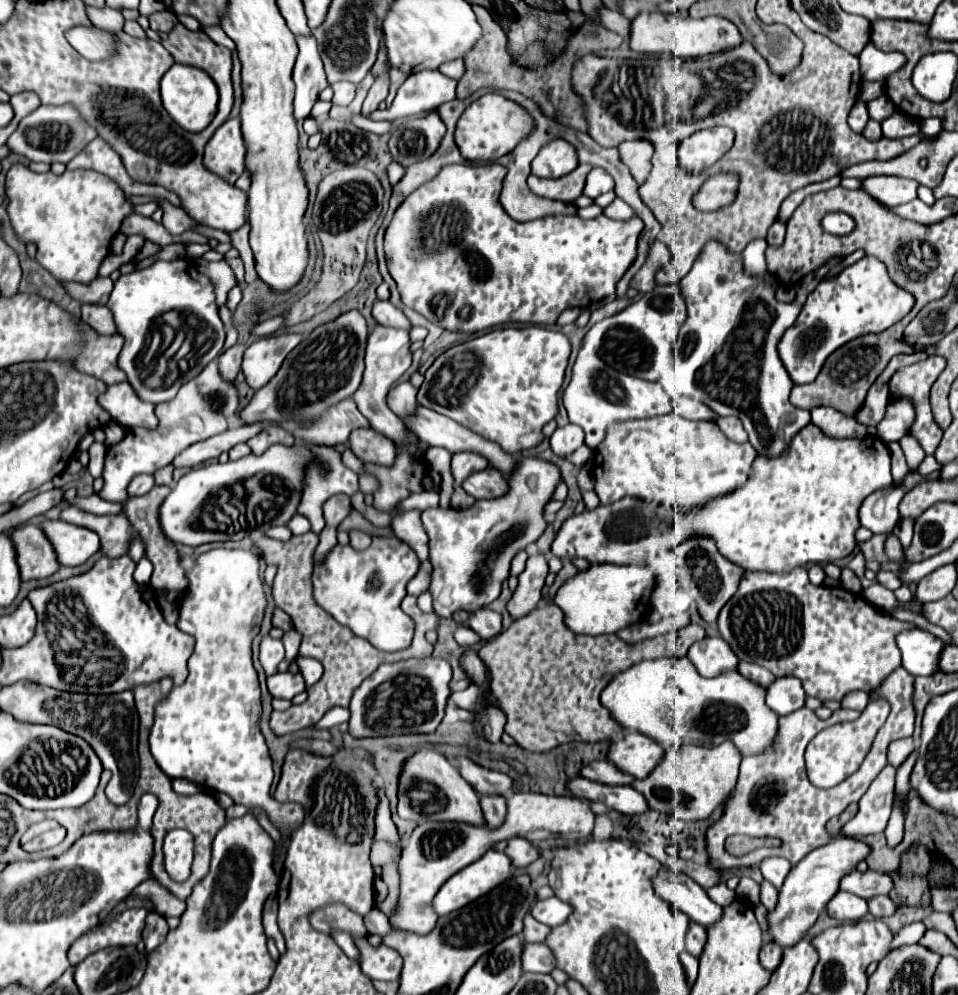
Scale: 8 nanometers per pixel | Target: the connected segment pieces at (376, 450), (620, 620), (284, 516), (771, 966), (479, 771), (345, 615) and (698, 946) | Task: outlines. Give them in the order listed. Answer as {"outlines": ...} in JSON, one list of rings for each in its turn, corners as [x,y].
{"outlines":[[[[353,429],[349,435],[351,451],[363,463],[377,463],[377,465],[393,465],[395,461],[395,445],[385,435],[373,429]]],[[[591,565],[567,579],[557,591],[553,603],[565,613],[565,623],[579,635],[617,633],[633,623],[643,621],[649,614],[651,592],[656,585],[654,573],[647,566]]],[[[273,445],[263,455],[249,453],[237,461],[209,463],[191,469],[175,483],[173,491],[161,505],[163,533],[173,543],[203,545],[213,541],[239,541],[253,531],[267,533],[271,527],[287,525],[289,519],[297,513],[297,505],[301,501],[301,489],[305,487],[305,481],[301,481],[301,469],[305,469],[305,461],[309,461],[309,453],[305,453],[301,445],[293,445],[293,447]]],[[[765,943],[761,947],[761,965],[767,969],[767,971],[775,971],[781,963],[781,955],[783,955],[783,949],[775,943]]],[[[459,757],[457,761],[461,767],[461,777],[465,777],[465,781],[469,781],[473,789],[477,789],[477,793],[501,793],[501,795],[511,793],[513,781],[511,777],[505,777],[505,773],[485,769],[469,761],[467,757]]],[[[373,537],[373,543],[365,551],[357,551],[351,545],[335,545],[329,557],[313,569],[313,599],[337,623],[349,627],[377,649],[387,653],[401,651],[411,645],[415,625],[399,605],[407,595],[405,585],[417,569],[419,559],[415,551],[397,537]]],[[[689,923],[689,933],[685,935],[685,947],[691,955],[699,957],[701,951],[703,951],[703,945],[707,941],[707,933],[705,933],[705,927],[697,925],[697,923]]]]}

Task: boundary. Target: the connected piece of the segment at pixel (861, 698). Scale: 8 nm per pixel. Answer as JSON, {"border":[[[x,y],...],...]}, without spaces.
{"border":[[[853,691],[853,693],[847,693],[847,695],[841,699],[841,707],[863,711],[863,709],[867,707],[867,693],[865,693],[865,691]]]}

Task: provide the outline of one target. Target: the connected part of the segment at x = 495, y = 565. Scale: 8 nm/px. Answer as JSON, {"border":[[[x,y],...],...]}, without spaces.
{"border":[[[519,455],[515,471],[517,473],[509,477],[509,493],[499,499],[475,501],[475,505],[465,511],[453,507],[449,509],[435,507],[421,513],[423,529],[429,535],[429,561],[433,565],[433,579],[431,579],[429,593],[433,595],[433,609],[439,617],[451,617],[459,609],[473,613],[493,603],[501,593],[503,581],[509,577],[511,559],[515,557],[515,553],[527,549],[545,531],[547,523],[543,519],[543,505],[551,499],[555,487],[561,483],[561,471],[557,465],[549,461],[537,457],[523,457],[523,455]]]}

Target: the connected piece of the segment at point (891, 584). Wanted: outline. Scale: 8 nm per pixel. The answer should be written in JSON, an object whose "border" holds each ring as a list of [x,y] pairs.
{"border":[[[877,573],[877,581],[883,585],[883,587],[887,587],[887,589],[891,589],[891,591],[895,591],[895,589],[899,589],[901,585],[903,585],[903,581],[895,575],[895,573]]]}

